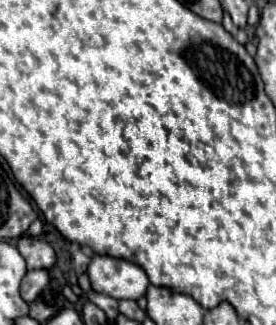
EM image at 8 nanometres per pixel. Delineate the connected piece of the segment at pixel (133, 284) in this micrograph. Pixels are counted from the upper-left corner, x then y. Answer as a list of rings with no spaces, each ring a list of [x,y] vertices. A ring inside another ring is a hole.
[[[95,254],[91,258],[87,274],[95,292],[107,294],[117,300],[137,300],[145,296],[145,290],[149,286],[147,274],[137,264],[101,254]]]

